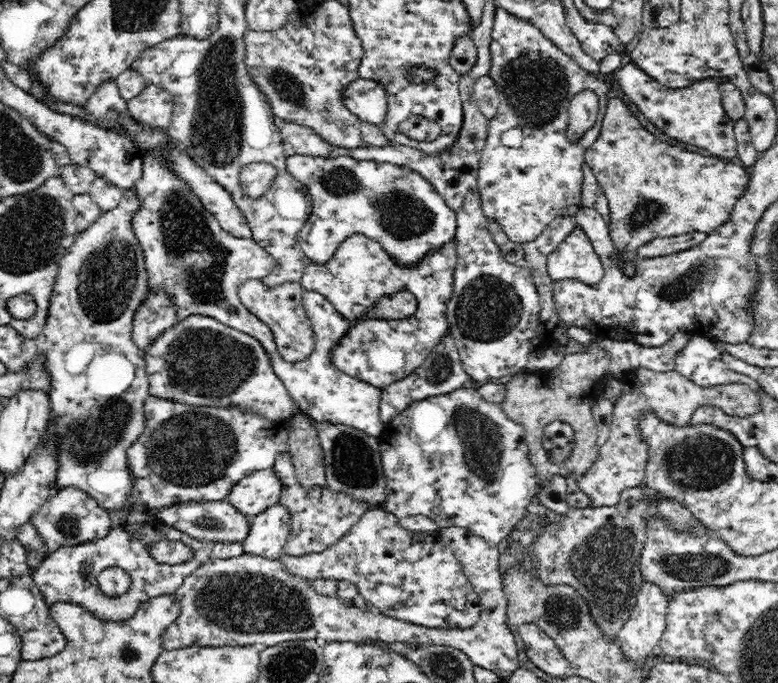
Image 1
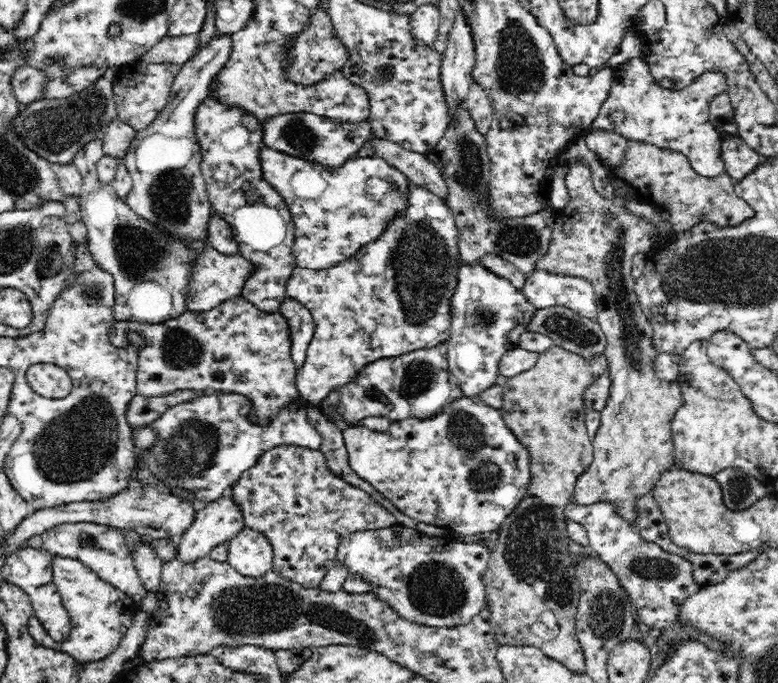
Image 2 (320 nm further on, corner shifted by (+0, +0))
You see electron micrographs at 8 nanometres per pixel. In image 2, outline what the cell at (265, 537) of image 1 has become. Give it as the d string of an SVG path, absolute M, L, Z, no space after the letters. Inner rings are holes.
M244 527L229 540L227 561L248 577L260 577L273 570L273 546L261 532Z

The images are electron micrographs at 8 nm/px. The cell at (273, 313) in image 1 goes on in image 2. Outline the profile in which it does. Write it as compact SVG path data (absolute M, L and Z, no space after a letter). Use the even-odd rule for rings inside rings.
M238 295L221 302L216 308L206 312L196 312L196 311L186 311L183 312L180 316L177 316L173 319L166 319L160 324L148 324L148 323L139 323L132 321L117 321L113 324L111 330L110 341L113 342L118 348L128 348L130 343L128 342L128 334L130 332L136 332L144 337L147 345L145 348L140 350L138 354L138 365L137 365L137 392L144 396L164 396L169 395L174 391L208 391L220 392L220 393L236 393L243 394L244 396L249 397L253 401L253 408L250 412L250 420L254 423L266 424L275 416L279 409L282 409L294 402L303 402L302 398L299 396L297 386L295 385L295 374L297 373L296 366L290 357L290 347L292 347L292 342L290 338L290 331L288 328L288 321L282 317L280 311L272 312L262 312L258 310L251 302L248 302L245 298L242 298L242 295Z

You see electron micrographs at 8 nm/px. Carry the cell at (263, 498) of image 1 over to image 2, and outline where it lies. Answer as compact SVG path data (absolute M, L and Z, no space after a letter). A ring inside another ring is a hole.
M226 493L217 501L208 503L205 508L196 511L193 523L188 530L180 538L176 538L177 559L196 561L199 557L208 555L215 546L222 545L226 540L232 540L244 527L240 507L233 501L231 495Z

